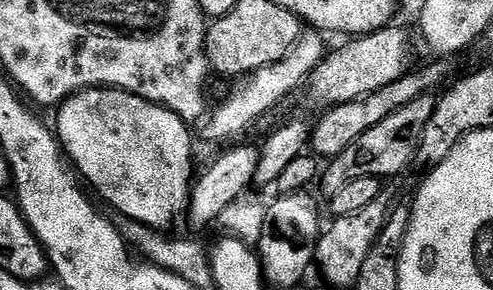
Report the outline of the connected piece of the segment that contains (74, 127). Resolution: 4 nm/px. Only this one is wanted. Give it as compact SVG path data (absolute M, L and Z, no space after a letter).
M85 88L58 105L57 135L70 163L108 200L114 211L143 223L147 227L166 229L167 220L175 216L175 199L186 197L193 184L191 176L191 142L193 132L178 114L153 101L135 96L120 88Z

